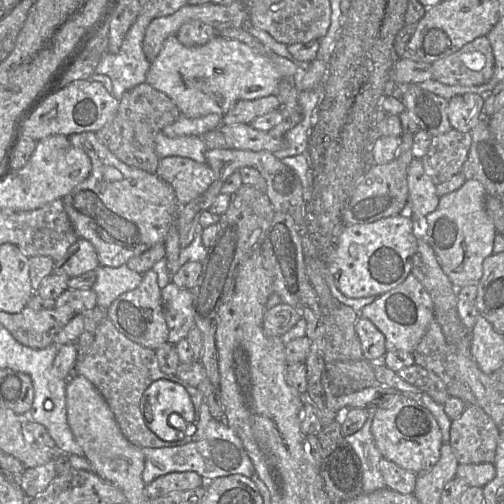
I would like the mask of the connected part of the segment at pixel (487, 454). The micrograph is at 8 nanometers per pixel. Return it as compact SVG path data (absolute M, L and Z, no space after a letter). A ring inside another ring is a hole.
M466 405L462 414L451 421L450 445L459 464L493 463L500 429L479 406Z

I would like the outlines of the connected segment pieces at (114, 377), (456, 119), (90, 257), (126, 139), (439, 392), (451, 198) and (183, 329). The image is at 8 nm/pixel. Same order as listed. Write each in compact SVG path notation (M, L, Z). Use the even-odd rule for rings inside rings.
M107 316L97 325L93 342L86 355L82 360L76 361L74 374L84 376L97 388L110 407L123 436L140 448L169 447L187 441L187 437L185 437L179 441L166 442L158 438L147 426L141 412L140 400L151 383L159 379L166 379L183 386L191 397L197 418L200 406L204 402L204 396L197 387L191 386L177 375L162 372L155 350L128 339L115 328Z
M475 93L456 95L448 100L448 118L451 127L470 132L484 118L485 97Z
M78 238L62 259L54 261L53 273L72 278L95 271L99 265L98 255L93 245L83 238Z
M144 82L123 93L119 100L118 111L115 117L95 134L104 146L120 161L126 165L143 170L150 174L155 174L159 158L155 151L155 137L167 125L175 122L180 116L180 111L175 103L164 93L156 90L148 83Z
M417 364L404 367L397 371L397 374L404 381L418 387L423 393L428 394L435 402L443 406L450 397L439 376Z
M467 179L459 189L440 197L437 208L423 219L423 227L419 228L419 235L427 239L444 273L457 289L478 284L483 275L483 261L493 254L497 231L486 211L487 195L479 181Z
M170 282L161 290L164 318L168 327L168 343L177 344L194 327L192 293Z

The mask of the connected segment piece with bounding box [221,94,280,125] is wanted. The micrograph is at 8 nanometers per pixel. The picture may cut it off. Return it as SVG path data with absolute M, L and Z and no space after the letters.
M276 94L254 100L239 100L223 116L221 124L250 124L257 117L277 109L280 109L280 101Z

